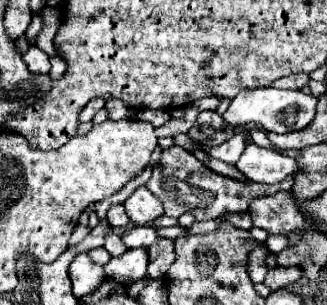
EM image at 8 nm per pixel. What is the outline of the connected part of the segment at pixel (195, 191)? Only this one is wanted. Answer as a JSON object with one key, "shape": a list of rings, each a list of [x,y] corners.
{"shape":[[[172,145],[170,149],[164,149],[160,161],[154,165],[150,181],[146,183],[146,187],[162,201],[164,215],[178,219],[184,213],[192,213],[196,221],[218,219],[226,213],[246,213],[254,199],[266,197],[278,191],[292,191],[292,185],[294,185],[294,177],[286,177],[284,181],[276,185],[264,185],[254,181],[244,183],[244,181],[218,175],[212,169],[208,169],[202,161],[198,161],[192,151],[184,147],[176,147],[176,145]]]}

